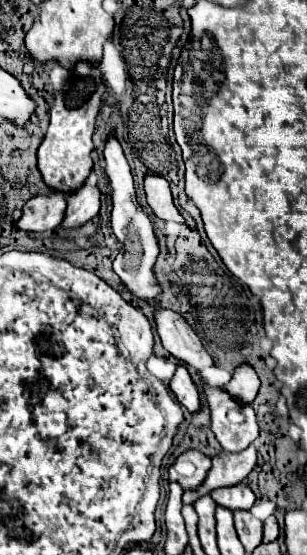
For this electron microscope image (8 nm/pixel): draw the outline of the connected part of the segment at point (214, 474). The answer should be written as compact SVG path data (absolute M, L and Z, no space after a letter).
M250 444L242 452L218 452L212 456L212 468L206 476L206 482L198 490L184 490L182 502L192 504L200 496L210 494L214 488L220 486L234 486L238 482L244 482L250 474L250 470L256 466L256 448Z

